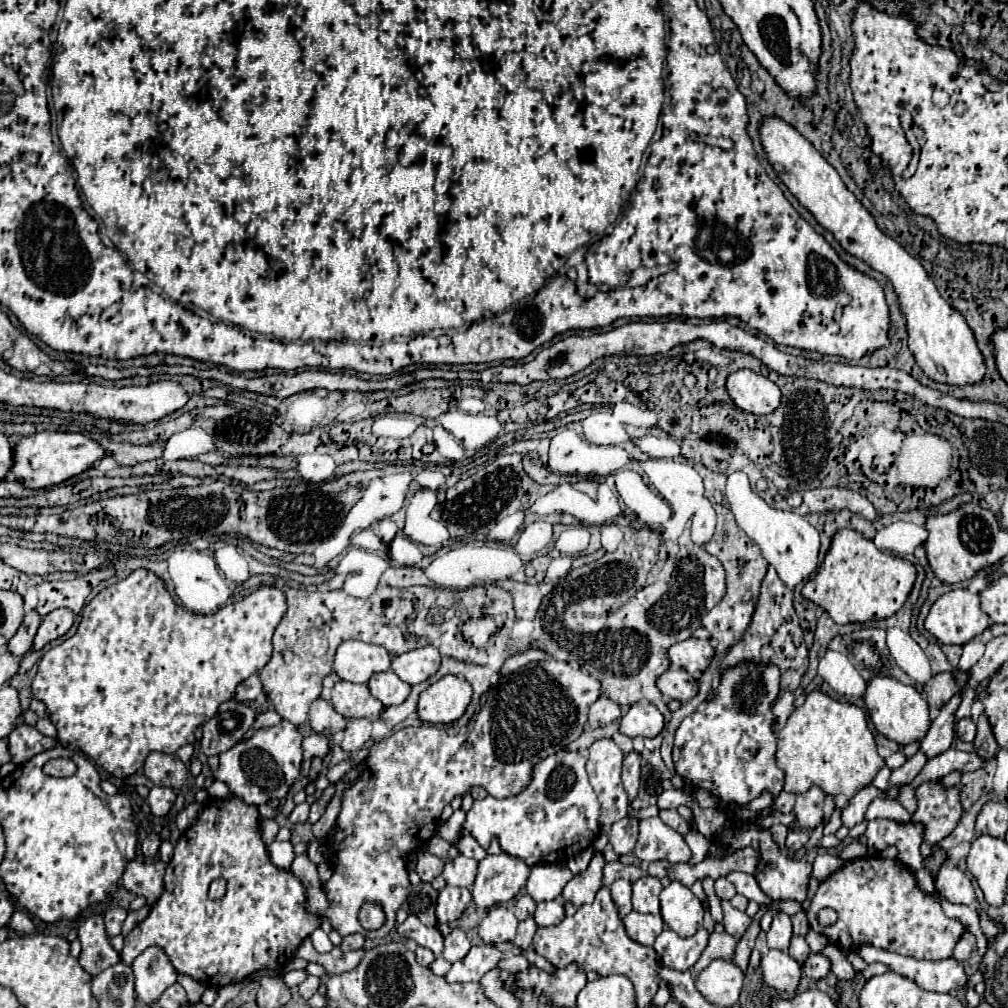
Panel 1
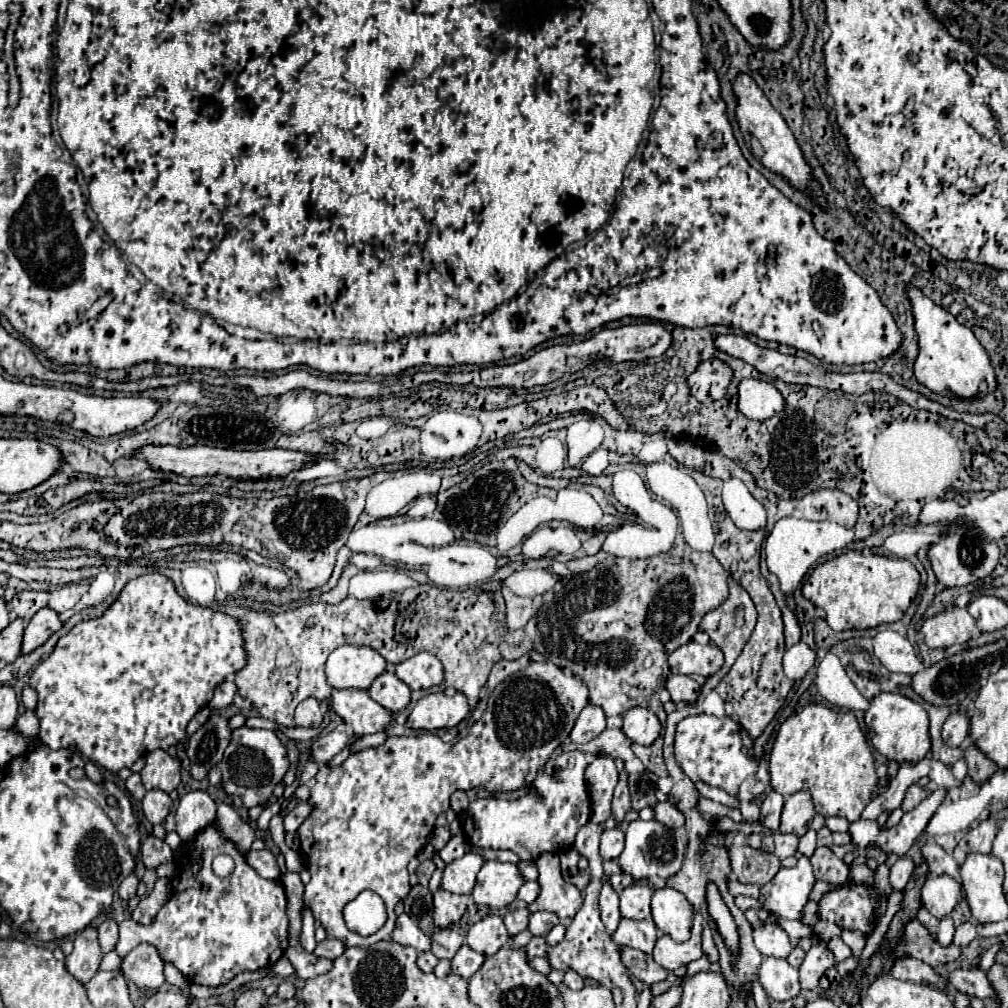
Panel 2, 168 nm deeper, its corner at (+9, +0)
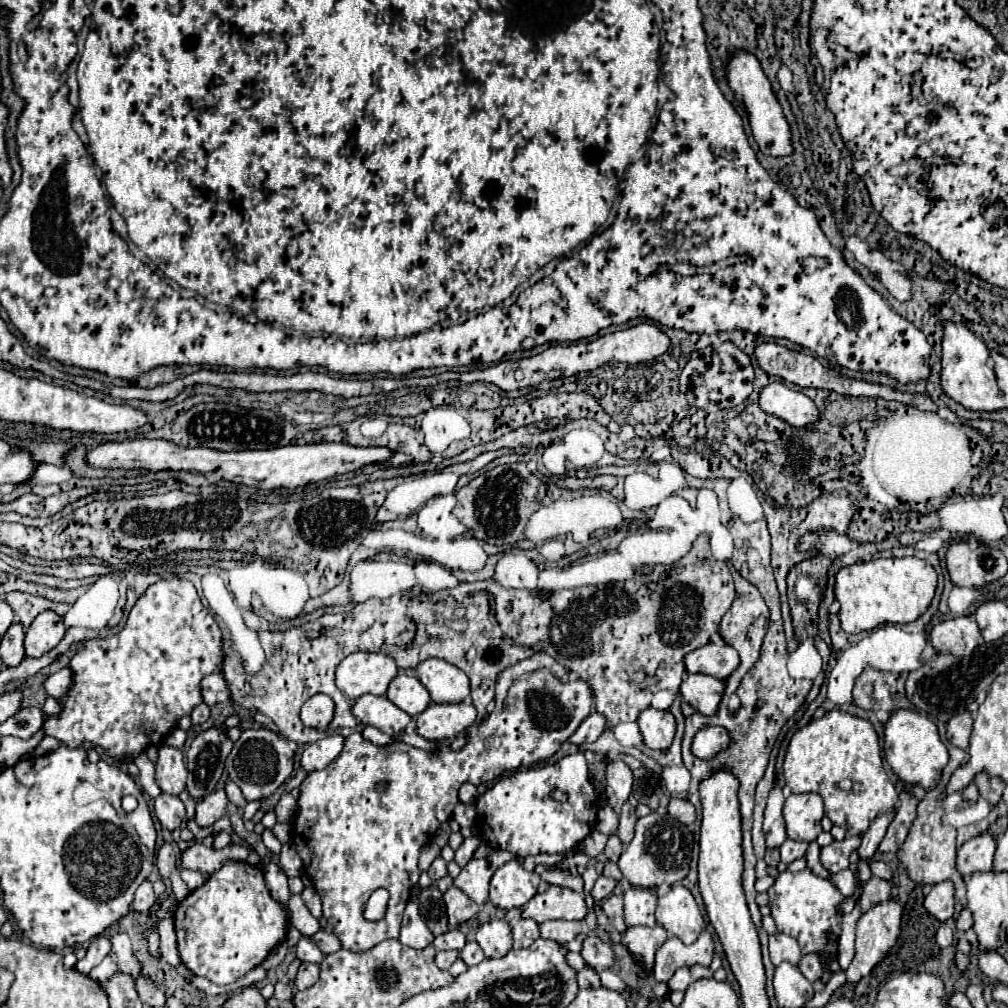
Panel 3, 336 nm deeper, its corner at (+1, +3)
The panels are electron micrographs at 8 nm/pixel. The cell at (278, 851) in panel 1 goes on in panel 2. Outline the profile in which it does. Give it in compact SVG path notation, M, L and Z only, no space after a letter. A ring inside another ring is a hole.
M255 850L255 852L247 852L245 854L247 864L251 864L251 868L255 868L255 872L259 872L259 876L263 876L265 880L279 880L279 866L275 862L275 856L269 850Z

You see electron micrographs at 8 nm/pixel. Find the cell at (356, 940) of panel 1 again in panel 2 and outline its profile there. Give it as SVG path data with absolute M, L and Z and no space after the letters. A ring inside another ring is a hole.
M323 940L317 944L315 948L315 956L323 956L323 958L329 958L329 960L335 960L337 956L341 956L345 950L345 944L341 940Z

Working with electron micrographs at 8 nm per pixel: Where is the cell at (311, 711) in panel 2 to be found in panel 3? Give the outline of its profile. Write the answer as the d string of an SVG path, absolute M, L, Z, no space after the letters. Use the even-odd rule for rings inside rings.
M313 695L303 703L301 721L307 727L327 727L333 719L333 701L329 695Z

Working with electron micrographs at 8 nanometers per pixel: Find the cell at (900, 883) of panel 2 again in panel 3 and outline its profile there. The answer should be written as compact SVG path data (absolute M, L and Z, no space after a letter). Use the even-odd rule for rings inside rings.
M889 899L881 905L871 907L867 913L861 915L861 919L857 921L857 933L855 933L855 957L847 969L847 981L857 983L861 977L869 975L871 969L887 955L887 951L895 945L897 935L899 935L899 921L901 921L901 913L903 913L903 905L901 899Z

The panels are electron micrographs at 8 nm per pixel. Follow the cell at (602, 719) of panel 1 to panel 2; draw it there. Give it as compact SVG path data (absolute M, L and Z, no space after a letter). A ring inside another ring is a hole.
M587 704L579 714L575 728L571 730L571 740L577 744L585 744L587 740L593 740L599 732L605 730L605 720L607 720L605 712L599 706Z

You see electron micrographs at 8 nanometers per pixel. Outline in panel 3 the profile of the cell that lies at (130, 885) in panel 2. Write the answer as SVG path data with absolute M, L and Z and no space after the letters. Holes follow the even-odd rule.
M145 879L145 881L137 887L137 891L135 891L133 909L135 909L135 911L139 911L139 913L147 913L147 911L153 907L155 899L157 899L157 897L155 897L155 893L153 893L151 883Z

